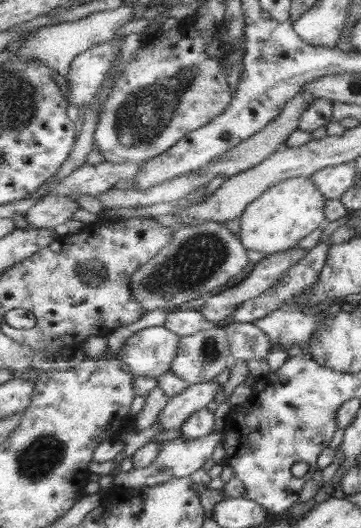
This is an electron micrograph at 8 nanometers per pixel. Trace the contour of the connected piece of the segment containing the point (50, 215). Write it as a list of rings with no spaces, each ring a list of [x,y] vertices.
[[[47,193],[26,212],[25,219],[35,229],[51,229],[71,220],[81,204],[69,196]]]

